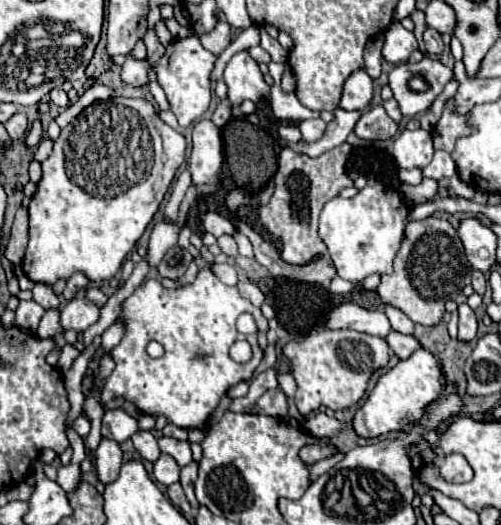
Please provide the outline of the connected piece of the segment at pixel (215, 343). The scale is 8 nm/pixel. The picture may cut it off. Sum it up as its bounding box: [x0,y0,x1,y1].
[101,270,267,428]

